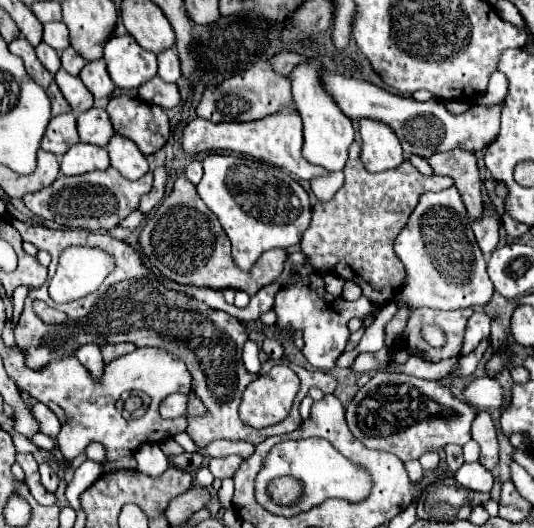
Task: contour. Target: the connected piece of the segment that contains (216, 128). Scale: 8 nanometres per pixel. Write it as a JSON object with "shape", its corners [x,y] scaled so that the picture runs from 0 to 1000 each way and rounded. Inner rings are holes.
{"shape":[[[528,206],[517,218],[468,229],[468,233],[397,233],[371,222],[360,233],[345,241],[341,278],[348,290],[375,290],[375,286],[438,286],[457,290],[476,301],[509,309],[513,316],[547,328],[547,333],[569,343],[581,343],[599,331],[618,331],[618,324],[607,324],[607,316],[592,316],[588,309],[577,309],[566,297],[566,225],[558,214],[547,214],[543,206]]]}

